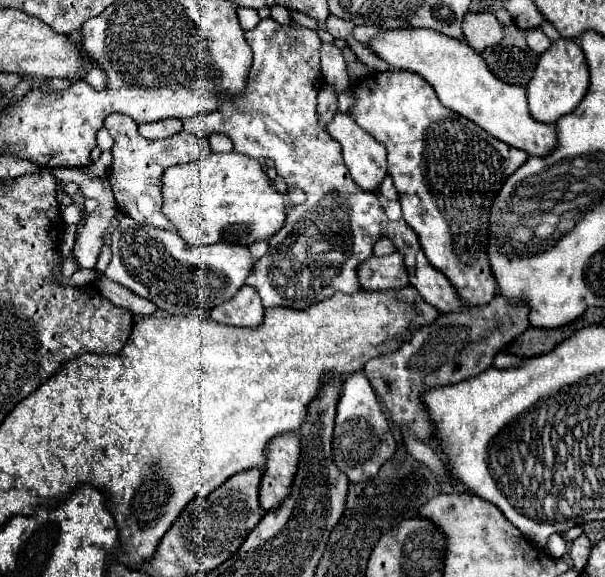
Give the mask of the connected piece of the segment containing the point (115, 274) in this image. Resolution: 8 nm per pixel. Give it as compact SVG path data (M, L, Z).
M118 215L120 227L112 233L110 279L128 287L136 295L150 299L158 309L172 315L208 317L210 311L232 299L246 283L254 257L248 247L218 241L214 245L188 245L176 231L164 231L136 223L132 217Z

